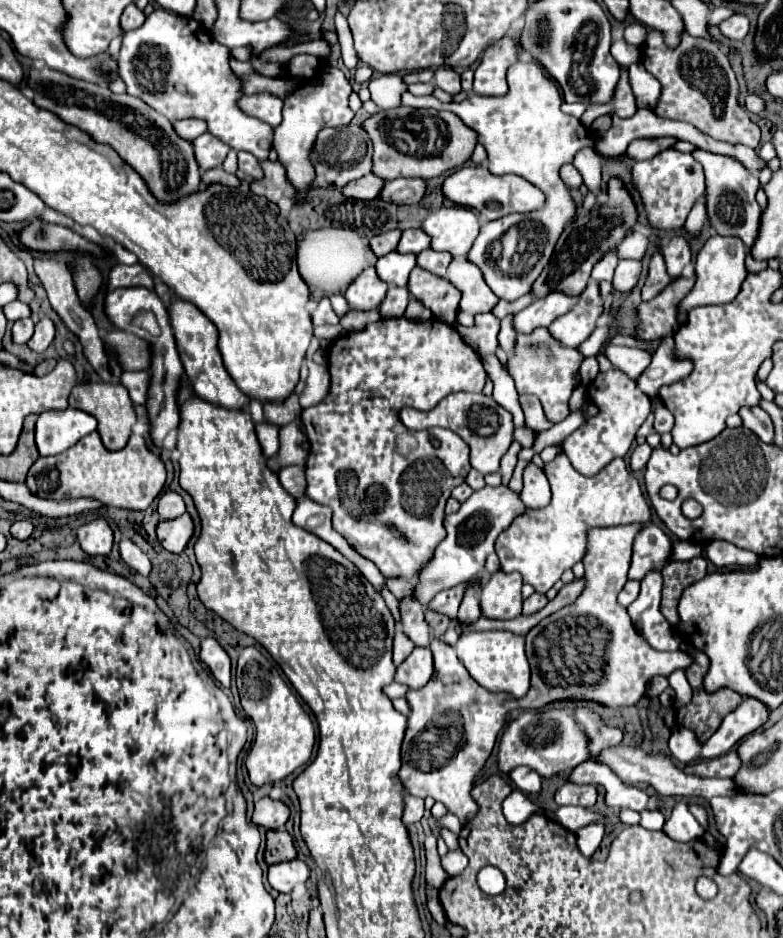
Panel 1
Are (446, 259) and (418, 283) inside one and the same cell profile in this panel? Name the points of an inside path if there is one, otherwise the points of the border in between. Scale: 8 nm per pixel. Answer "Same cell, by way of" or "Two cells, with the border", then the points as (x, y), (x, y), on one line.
Two cells, with the border (418, 267), (428, 270), (430, 273), (436, 274), (437, 276), (446, 277)

